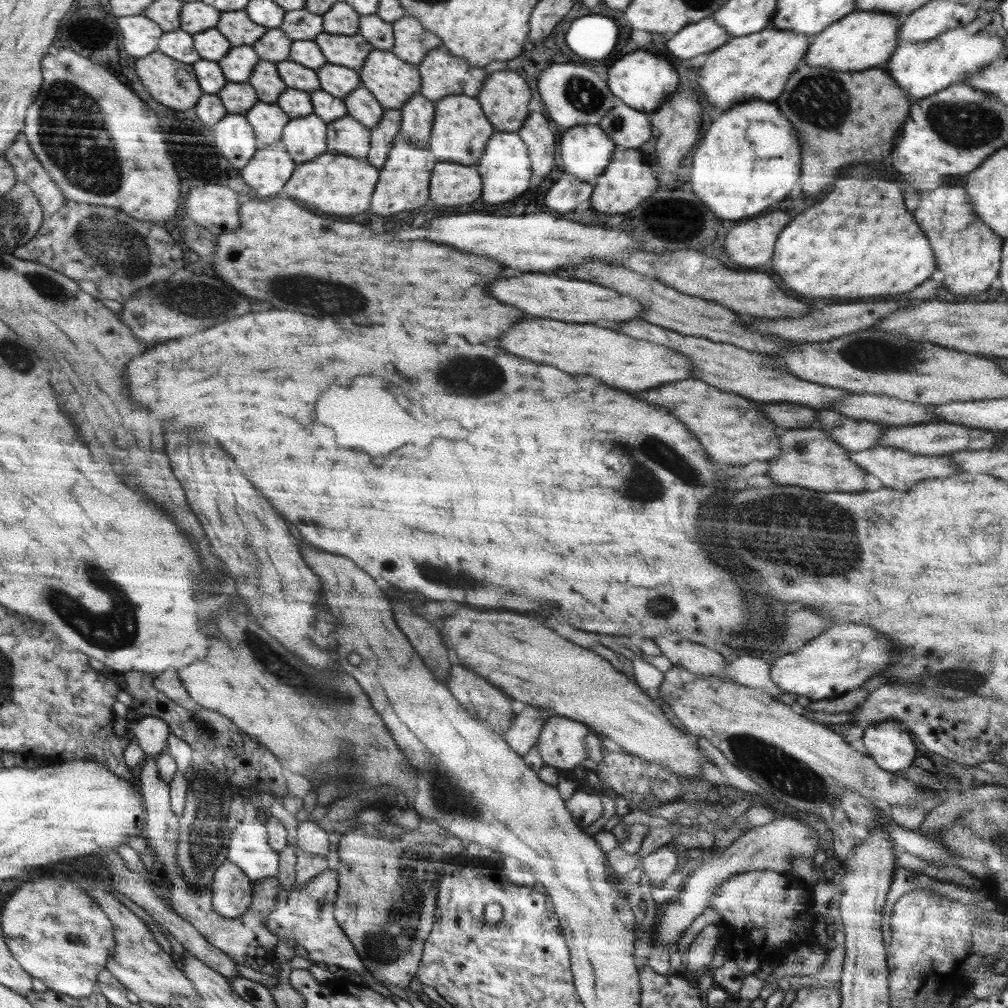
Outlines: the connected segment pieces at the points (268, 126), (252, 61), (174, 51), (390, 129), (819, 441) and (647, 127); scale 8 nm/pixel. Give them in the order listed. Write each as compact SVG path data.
M259 101L244 115L256 124L256 136L260 136L264 147L280 142L284 128L291 122L291 117L277 103Z
M252 45L232 46L229 54L217 63L220 65L227 81L242 83L247 81L253 68L260 61Z
M182 29L164 32L159 39L158 50L186 64L198 63L202 58L199 52L196 52L194 35Z
M387 109L381 122L371 129L368 160L377 169L381 169L388 159L388 153L398 137L402 115L399 109Z
M786 429L779 433L781 453L778 458L768 460L767 472L770 478L778 484L794 484L800 487L824 490L824 492L858 492L867 490L866 471L849 459L849 451L838 446L822 429Z
M619 103L598 125L614 144L620 144L626 149L638 148L656 133L651 117L650 114Z

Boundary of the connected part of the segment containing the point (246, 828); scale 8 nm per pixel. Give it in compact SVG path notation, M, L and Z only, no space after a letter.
M243 820L231 831L227 859L242 869L253 881L268 879L278 874L278 851L269 844L264 820Z

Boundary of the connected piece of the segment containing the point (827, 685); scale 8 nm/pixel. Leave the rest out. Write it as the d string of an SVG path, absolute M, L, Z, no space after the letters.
M838 622L834 628L808 642L802 650L776 659L771 666L770 680L782 694L796 694L803 701L828 700L864 686L867 680L882 672L892 658L892 640L868 626Z

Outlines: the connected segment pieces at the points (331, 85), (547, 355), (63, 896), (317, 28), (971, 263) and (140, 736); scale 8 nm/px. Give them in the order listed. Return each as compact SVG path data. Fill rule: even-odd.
M325 64L317 70L321 88L326 92L344 99L351 94L355 88L362 85L362 78L352 68L336 64Z
M546 318L524 320L524 324L516 324L516 328L512 328L504 340L500 340L500 346L508 348L510 354L520 358L536 360L536 364L556 364L556 368L564 368L564 372L600 376L600 380L612 384L614 388L634 392L686 380L693 374L688 358L680 352L594 324L570 324Z
M40 878L26 882L16 890L16 894L7 896L8 903L3 911L4 936L22 968L44 982L48 989L76 998L90 996L97 989L98 973L106 968L115 954L114 922L79 884L72 884L70 880L58 882L52 878Z
M305 8L285 11L282 24L279 26L293 41L314 40L323 31L323 18L312 14Z
M940 186L936 190L922 192L914 218L928 236L948 290L970 296L986 291L998 278L1003 238L976 216L968 200L968 192L962 186Z
M144 717L129 727L128 732L139 742L148 758L155 758L166 751L170 736L169 724L158 717Z

